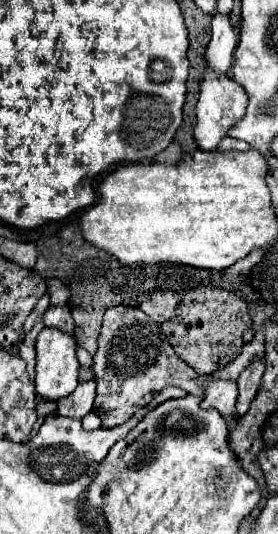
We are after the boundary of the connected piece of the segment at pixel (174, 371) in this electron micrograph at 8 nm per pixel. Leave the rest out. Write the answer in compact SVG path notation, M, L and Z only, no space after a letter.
M117 305L105 311L99 349L93 357L93 363L97 375L97 399L93 411L101 417L105 429L127 423L167 385L183 387L187 393L195 395L201 395L203 391L203 377L175 355L171 345L163 339L159 325L151 321L139 307Z

